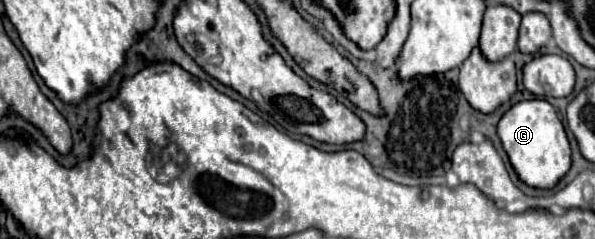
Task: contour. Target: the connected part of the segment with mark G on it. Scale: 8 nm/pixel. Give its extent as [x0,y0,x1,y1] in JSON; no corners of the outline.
[497,99,571,187]

